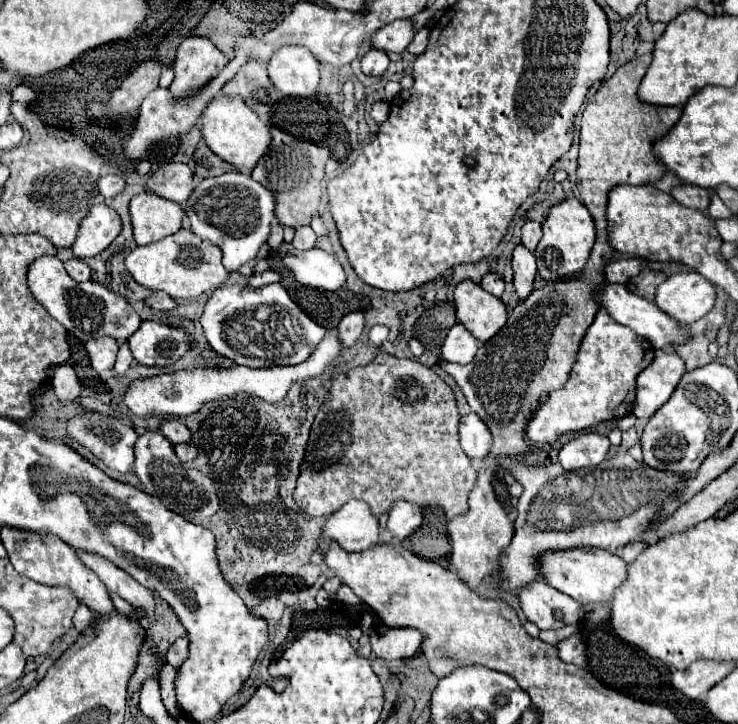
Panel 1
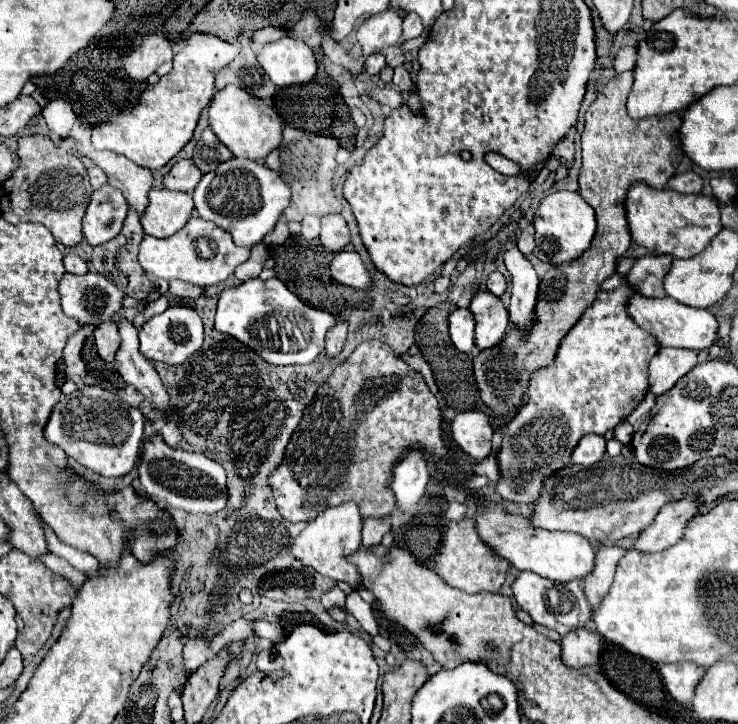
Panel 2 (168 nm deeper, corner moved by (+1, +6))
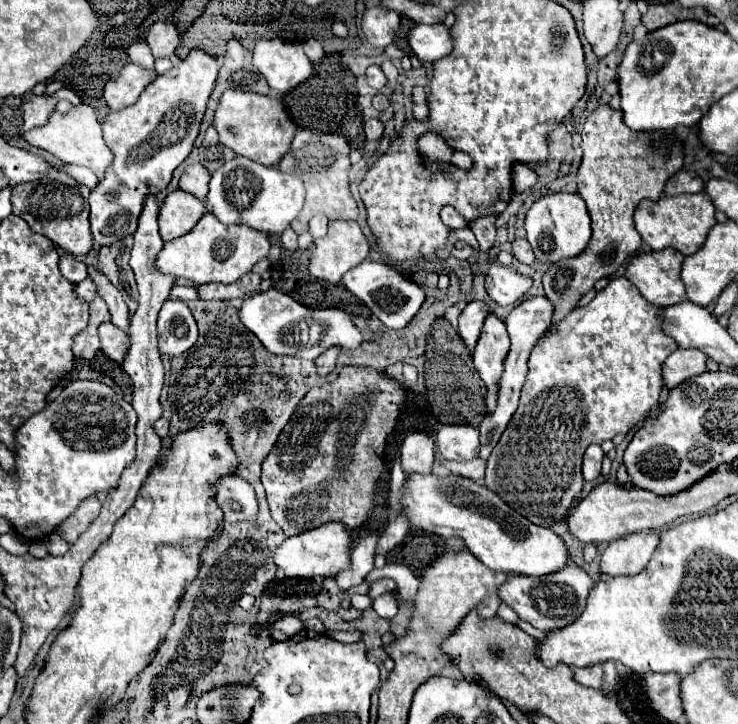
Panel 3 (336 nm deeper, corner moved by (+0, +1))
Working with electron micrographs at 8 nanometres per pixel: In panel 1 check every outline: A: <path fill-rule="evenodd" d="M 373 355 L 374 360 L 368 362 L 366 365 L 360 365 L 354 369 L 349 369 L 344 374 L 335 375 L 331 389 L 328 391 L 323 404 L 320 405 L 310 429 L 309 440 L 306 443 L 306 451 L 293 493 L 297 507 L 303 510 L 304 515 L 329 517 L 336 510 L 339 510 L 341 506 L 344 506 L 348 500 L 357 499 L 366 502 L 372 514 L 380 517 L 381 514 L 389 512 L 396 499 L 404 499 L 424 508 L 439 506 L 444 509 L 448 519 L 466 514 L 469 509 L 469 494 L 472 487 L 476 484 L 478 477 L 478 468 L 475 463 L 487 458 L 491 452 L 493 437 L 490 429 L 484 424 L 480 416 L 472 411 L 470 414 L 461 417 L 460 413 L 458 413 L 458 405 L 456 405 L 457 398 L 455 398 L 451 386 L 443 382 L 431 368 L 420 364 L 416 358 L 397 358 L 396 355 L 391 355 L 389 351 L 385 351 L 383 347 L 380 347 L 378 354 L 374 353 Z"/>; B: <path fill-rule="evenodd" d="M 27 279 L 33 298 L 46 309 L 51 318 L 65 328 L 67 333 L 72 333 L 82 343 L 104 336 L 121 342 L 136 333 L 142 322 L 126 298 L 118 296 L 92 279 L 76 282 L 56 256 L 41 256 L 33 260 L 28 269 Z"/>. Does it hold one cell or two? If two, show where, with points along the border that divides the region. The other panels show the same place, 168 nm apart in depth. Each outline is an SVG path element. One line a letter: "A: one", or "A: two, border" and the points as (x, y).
A: two, border (461, 417), (458, 422), (459, 444), (461, 449), (475, 462)
B: one

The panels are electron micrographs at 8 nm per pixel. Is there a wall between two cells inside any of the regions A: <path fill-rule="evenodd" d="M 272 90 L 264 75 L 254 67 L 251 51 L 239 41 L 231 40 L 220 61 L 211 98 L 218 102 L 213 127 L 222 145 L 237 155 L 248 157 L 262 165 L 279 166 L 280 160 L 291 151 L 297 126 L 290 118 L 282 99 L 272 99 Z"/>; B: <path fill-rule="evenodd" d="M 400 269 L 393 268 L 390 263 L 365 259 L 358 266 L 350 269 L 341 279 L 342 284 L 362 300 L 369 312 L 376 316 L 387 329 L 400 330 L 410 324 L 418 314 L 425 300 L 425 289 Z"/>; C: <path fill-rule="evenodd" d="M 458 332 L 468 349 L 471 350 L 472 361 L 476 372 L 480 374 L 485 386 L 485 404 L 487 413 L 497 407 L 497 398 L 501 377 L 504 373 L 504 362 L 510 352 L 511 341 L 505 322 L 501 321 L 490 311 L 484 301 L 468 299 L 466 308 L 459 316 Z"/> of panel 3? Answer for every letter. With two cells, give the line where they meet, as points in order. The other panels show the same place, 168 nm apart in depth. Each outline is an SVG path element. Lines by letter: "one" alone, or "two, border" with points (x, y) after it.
A: two, border (271, 95), (228, 89), (221, 95), (218, 102)
B: one
C: two, border (490, 311), (483, 320), (479, 337), (472, 351)

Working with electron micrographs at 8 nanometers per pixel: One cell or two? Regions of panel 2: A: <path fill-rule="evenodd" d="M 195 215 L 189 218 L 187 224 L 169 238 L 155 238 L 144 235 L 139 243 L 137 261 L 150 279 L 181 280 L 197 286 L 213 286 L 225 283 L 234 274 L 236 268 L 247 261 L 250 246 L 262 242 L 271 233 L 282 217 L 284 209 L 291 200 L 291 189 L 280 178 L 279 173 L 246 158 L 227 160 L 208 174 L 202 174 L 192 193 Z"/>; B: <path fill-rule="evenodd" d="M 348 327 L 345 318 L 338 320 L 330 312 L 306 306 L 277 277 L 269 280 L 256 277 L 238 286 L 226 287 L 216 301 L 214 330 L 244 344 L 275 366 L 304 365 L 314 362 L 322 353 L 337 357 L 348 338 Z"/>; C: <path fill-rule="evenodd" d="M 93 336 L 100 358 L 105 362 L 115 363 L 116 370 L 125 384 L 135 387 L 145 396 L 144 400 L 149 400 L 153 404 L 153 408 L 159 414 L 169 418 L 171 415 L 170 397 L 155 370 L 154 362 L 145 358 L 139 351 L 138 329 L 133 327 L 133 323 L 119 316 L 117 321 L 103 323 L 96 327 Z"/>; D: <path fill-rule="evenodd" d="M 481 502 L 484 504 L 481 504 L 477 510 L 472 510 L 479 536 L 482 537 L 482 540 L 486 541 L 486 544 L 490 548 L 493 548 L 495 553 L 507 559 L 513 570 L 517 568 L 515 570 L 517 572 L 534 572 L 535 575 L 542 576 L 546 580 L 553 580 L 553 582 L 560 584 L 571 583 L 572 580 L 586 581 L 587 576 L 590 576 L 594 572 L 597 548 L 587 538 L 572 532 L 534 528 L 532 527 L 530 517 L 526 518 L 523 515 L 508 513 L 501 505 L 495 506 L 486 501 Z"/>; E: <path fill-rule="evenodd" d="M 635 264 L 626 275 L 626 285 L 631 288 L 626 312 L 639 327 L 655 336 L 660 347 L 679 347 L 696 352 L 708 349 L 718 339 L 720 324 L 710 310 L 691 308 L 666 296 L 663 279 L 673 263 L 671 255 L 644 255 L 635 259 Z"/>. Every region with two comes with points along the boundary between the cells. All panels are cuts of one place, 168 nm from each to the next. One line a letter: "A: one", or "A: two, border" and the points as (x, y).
A: two, border (194, 215), (218, 225), (237, 245), (249, 247)
B: two, border (338, 320), (326, 332), (324, 352)
C: two, border (117, 321), (119, 346), (113, 358), (114, 362)
D: one
E: two, border (632, 293), (636, 292), (648, 297), (665, 296)

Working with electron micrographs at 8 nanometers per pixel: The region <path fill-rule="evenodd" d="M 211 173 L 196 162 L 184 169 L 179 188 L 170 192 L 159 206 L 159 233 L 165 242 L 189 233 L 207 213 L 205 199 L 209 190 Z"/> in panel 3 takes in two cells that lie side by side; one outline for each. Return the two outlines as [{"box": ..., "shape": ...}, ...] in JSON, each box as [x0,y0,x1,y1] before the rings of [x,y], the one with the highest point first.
[{"box":[179,162,210,201],"shape":[[[196,162],[184,169],[182,177],[179,179],[179,189],[191,193],[200,201],[205,201],[210,180],[210,171],[202,163]]]},{"box":[159,188,208,242],"shape":[[[179,188],[170,192],[159,206],[159,233],[165,242],[189,233],[207,213],[208,206],[191,193]]]}]

